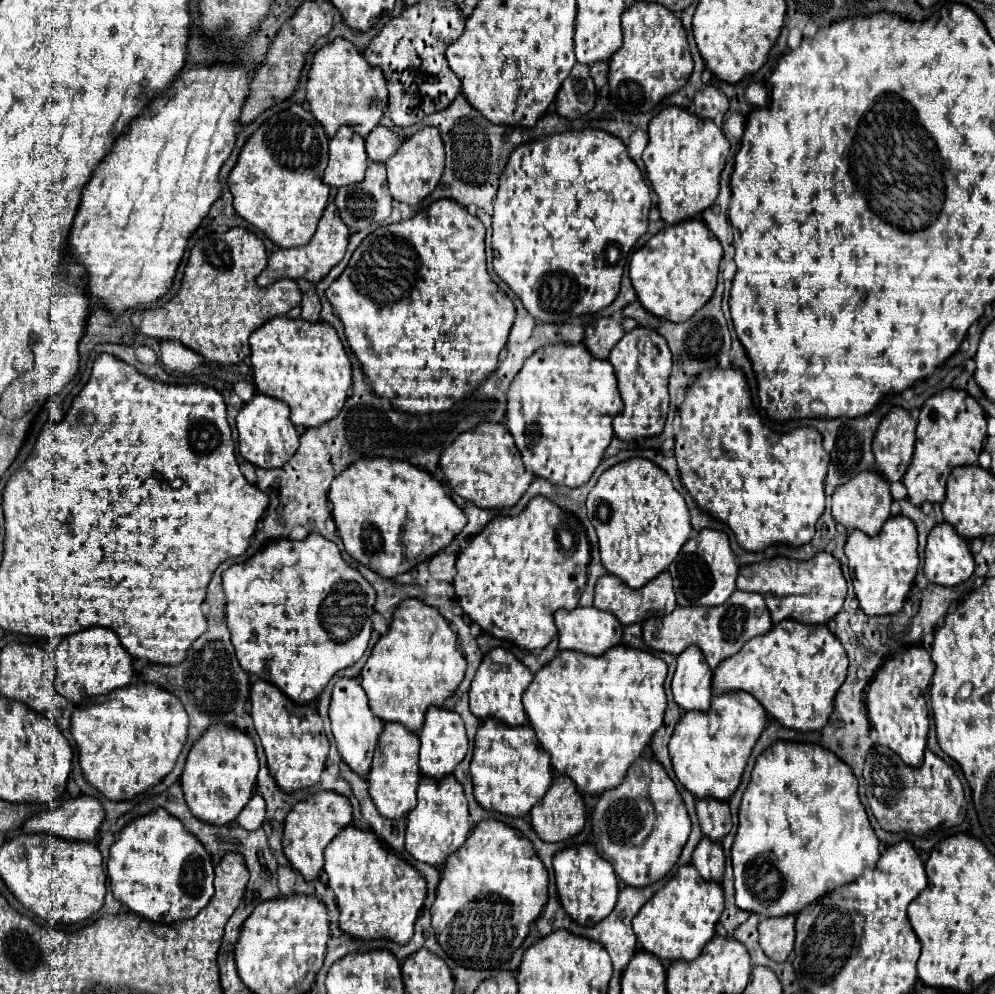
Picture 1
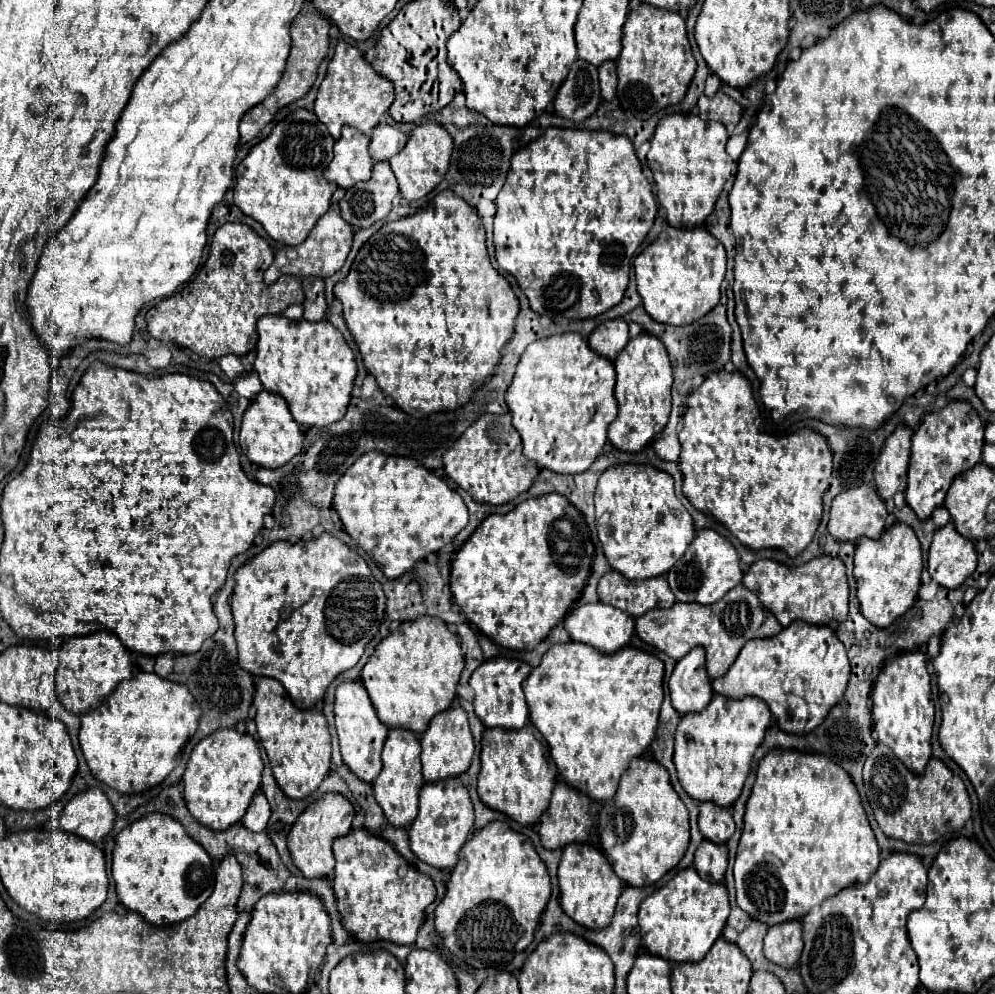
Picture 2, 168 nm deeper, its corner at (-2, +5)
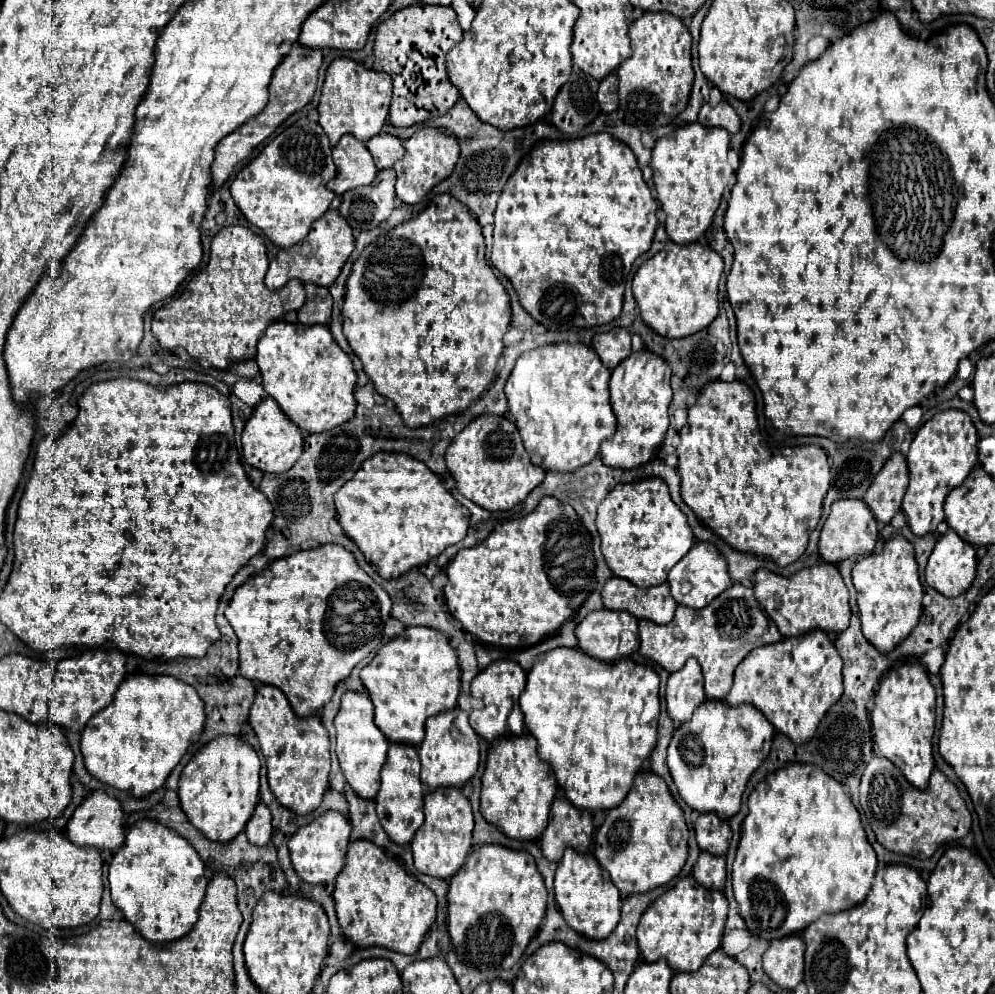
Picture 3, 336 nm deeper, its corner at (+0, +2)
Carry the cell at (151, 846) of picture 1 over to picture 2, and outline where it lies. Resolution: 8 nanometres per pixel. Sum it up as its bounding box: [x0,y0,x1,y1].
[111,813,215,927]

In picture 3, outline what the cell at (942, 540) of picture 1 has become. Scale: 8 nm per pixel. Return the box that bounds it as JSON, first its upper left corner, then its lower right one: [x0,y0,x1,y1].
[925,530,975,596]

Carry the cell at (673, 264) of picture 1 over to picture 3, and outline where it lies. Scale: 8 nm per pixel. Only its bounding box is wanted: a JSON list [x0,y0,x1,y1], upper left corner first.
[633,242,723,338]

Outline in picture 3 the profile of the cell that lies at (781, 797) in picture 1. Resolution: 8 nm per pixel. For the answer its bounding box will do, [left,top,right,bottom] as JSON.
[733,762,877,940]

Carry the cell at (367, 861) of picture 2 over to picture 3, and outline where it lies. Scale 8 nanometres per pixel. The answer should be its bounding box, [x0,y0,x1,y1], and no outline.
[333,840,437,954]

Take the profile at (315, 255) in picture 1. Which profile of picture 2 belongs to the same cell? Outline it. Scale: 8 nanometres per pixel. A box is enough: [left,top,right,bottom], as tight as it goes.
[265,203,353,283]

